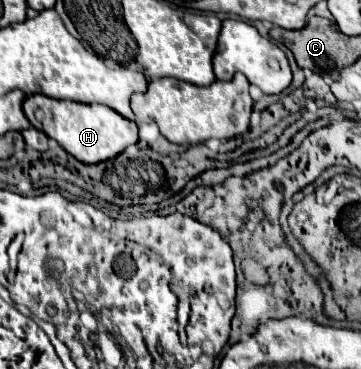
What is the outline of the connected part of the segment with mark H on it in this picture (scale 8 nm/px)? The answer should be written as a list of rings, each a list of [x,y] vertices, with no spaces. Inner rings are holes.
[[[43,94],[27,96],[23,104],[25,116],[29,122],[45,132],[49,138],[57,140],[71,156],[75,156],[83,164],[99,164],[121,154],[129,144],[137,144],[137,124],[133,120],[123,118],[119,112],[99,104],[79,104],[79,102],[61,102]]]

